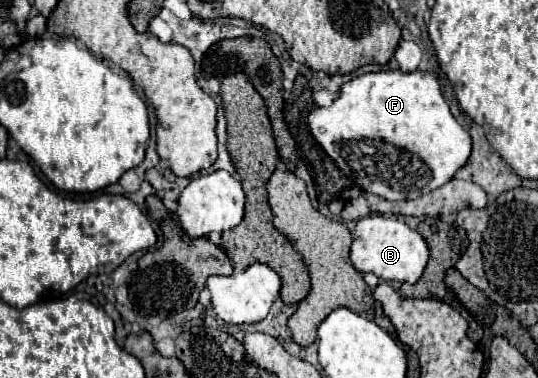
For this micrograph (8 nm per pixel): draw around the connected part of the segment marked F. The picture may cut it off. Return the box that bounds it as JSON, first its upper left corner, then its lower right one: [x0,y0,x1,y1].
[307,70,471,200]

